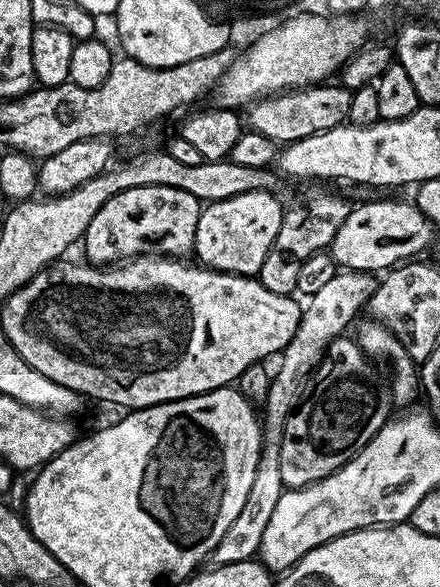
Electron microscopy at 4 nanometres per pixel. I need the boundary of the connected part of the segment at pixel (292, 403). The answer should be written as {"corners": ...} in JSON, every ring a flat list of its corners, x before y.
{"corners":[[339,271,335,277,331,277,329,284,308,298,302,310,299,329,279,357,279,371,271,378,268,396,263,404,260,459,251,492,247,493,242,512,235,517,230,529,223,535,223,540,219,541,212,553,212,560,218,566,252,559,260,552,263,532,267,529,276,502,285,490,280,476,280,450,286,422,300,402,301,389,304,385,306,388,307,380,321,362,326,348,340,338,349,325,352,326,361,307,363,309,374,295,378,282,378,278,370,272]]}

